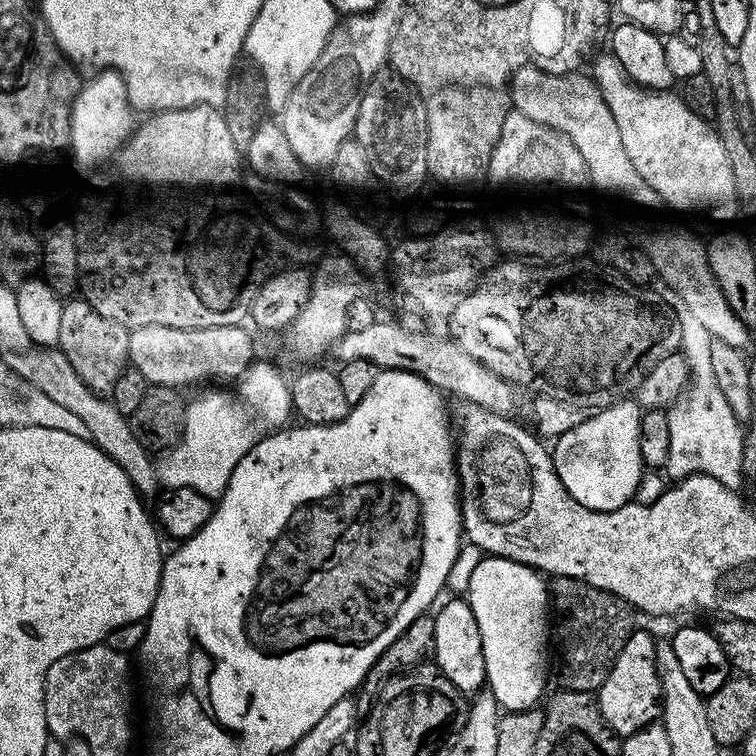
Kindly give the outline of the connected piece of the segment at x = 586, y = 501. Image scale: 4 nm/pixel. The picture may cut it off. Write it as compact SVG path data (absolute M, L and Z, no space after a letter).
M621 398L609 408L593 411L574 430L555 437L552 464L562 486L582 506L595 512L618 510L639 493L640 479L646 471L645 451L640 443L641 415L635 399Z

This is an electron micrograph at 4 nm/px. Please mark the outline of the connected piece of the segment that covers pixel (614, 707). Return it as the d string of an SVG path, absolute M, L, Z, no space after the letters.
M633 630L630 638L626 638L626 646L622 646L610 674L606 674L606 682L602 682L599 692L595 693L602 718L620 738L632 736L638 730L657 723L664 710L656 665L657 637L640 631Z

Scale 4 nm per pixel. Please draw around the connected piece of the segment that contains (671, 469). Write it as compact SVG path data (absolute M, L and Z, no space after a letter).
M681 303L675 305L676 323L680 325L680 348L684 353L688 363L688 386L684 389L683 396L667 409L668 414L668 447L666 449L666 472L669 477L673 476L673 481L685 480L688 476L709 476L722 486L733 490L739 489L742 480L742 452L744 430L742 421L730 410L730 402L726 402L726 394L722 394L722 389L718 386L714 378L714 369L710 363L710 346L712 345L712 335L690 310Z

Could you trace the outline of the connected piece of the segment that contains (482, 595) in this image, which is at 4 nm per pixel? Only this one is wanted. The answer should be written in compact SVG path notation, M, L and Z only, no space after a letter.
M485 555L468 576L466 599L474 610L478 634L482 634L482 654L486 666L486 684L504 712L524 712L541 702L544 683L548 680L548 636L550 640L550 588L545 577L534 568L527 568L501 556Z

